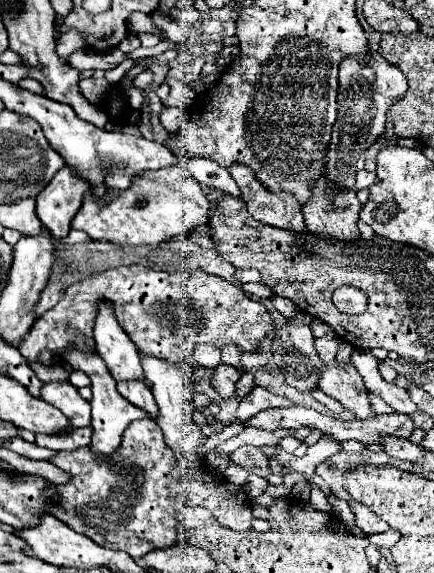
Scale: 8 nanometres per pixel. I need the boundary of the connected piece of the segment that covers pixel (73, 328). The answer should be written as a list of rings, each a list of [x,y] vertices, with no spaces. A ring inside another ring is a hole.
[[[128,265],[92,275],[68,287],[62,299],[34,321],[34,327],[30,327],[28,335],[20,341],[18,351],[26,361],[38,361],[40,351],[50,349],[60,355],[72,341],[88,349],[94,343],[92,327],[98,299],[114,303],[118,323],[140,351],[188,365],[196,365],[192,351],[198,343],[210,343],[220,349],[228,343],[236,343],[242,351],[252,351],[272,329],[272,319],[266,307],[222,277],[202,269],[166,273],[142,265]]]

